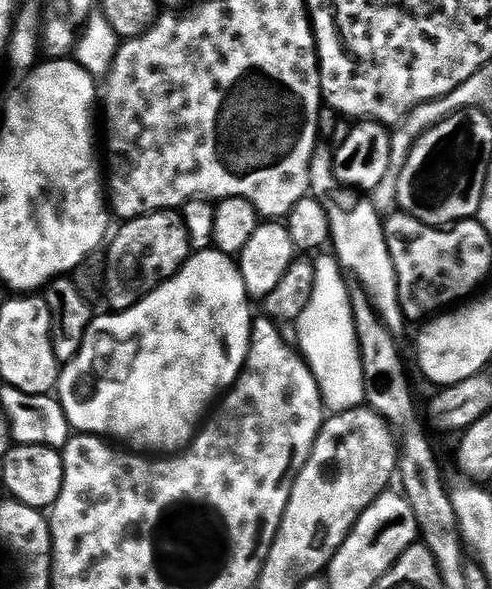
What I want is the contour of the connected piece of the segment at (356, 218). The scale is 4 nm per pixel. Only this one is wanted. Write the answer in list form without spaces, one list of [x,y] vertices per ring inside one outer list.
[[[318,146],[313,151],[309,163],[309,187],[311,195],[327,210],[329,215],[329,235],[331,248],[346,265],[357,271],[360,283],[369,294],[376,312],[394,332],[405,326],[401,303],[399,302],[399,286],[395,274],[395,262],[391,258],[391,250],[387,246],[385,226],[382,213],[377,212],[372,199],[364,200],[360,191],[354,190],[337,181],[337,165],[332,147]]]

